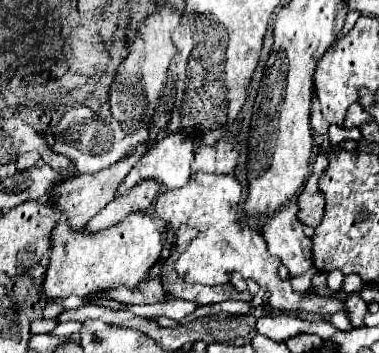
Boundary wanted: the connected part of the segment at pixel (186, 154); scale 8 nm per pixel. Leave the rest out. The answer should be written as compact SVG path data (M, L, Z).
M183 130L161 138L127 174L117 194L127 192L131 186L145 178L159 178L163 188L185 186L191 176L191 160L195 156L195 140Z

